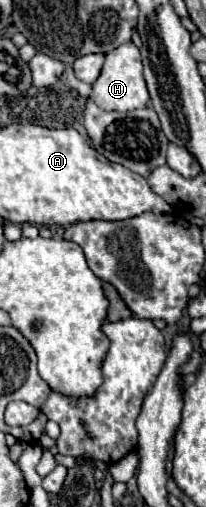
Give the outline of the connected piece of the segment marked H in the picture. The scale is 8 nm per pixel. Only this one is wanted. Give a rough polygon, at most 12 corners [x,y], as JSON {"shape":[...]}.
{"shape":[[134,43],[106,55],[92,99],[104,111],[148,105]]}

